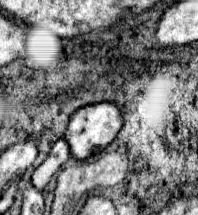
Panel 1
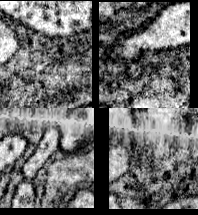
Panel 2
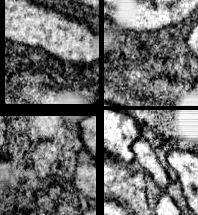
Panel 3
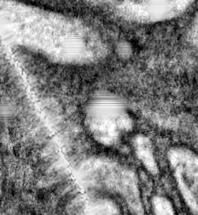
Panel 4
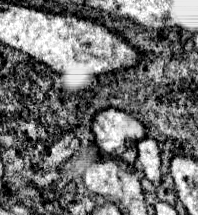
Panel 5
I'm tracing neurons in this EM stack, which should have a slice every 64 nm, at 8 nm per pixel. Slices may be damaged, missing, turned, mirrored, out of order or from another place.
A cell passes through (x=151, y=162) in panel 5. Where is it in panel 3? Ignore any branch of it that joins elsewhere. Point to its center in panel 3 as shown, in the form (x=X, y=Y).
(x=144, y=154)

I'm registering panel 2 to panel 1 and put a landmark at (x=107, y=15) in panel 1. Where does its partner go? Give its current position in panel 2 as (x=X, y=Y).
(x=103, y=16)

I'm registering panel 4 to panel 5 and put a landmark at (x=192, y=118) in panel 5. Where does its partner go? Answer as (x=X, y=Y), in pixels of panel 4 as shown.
(x=189, y=112)

